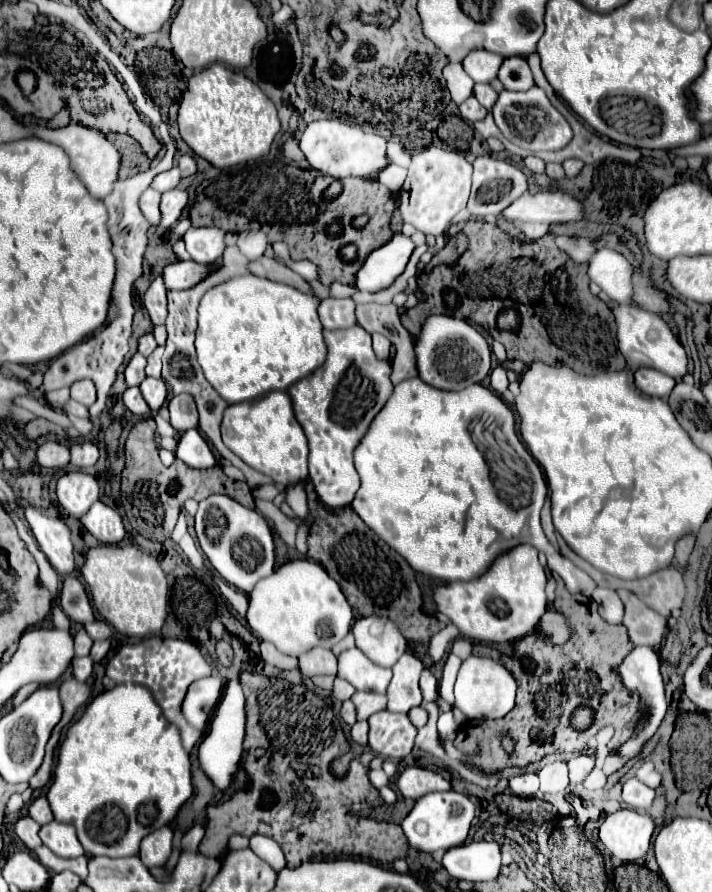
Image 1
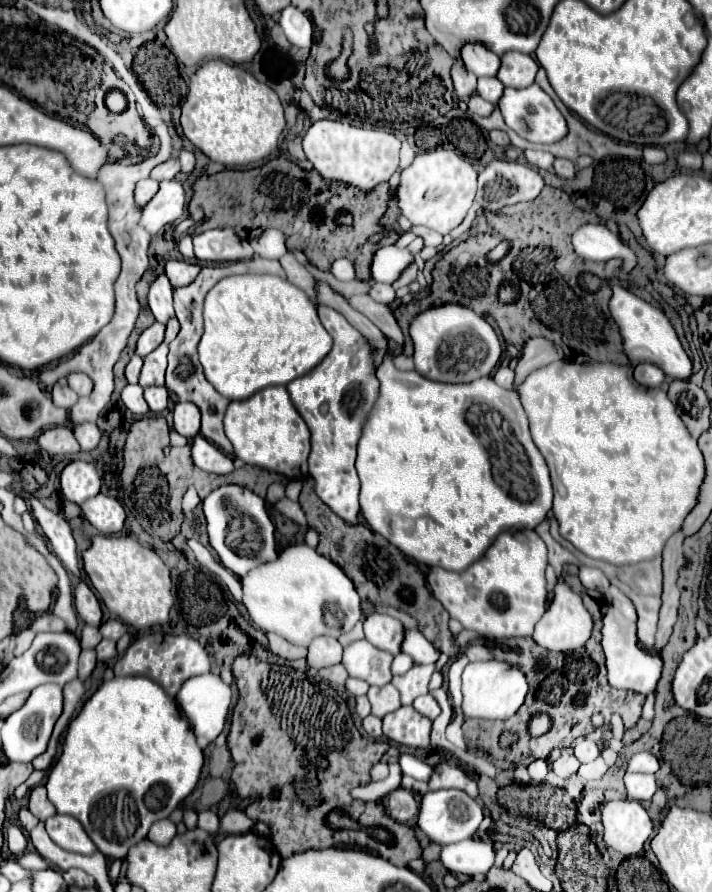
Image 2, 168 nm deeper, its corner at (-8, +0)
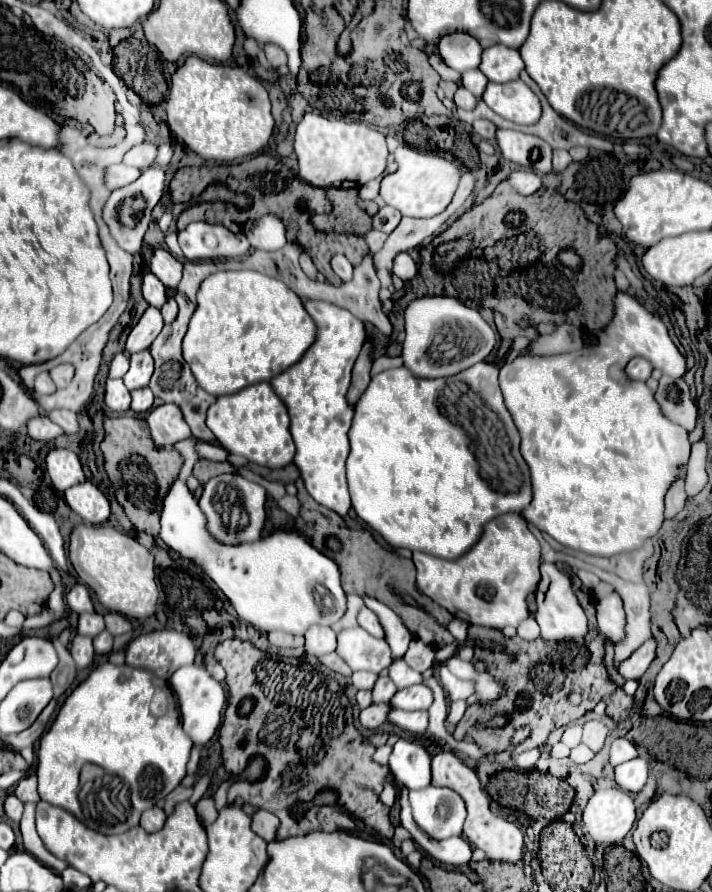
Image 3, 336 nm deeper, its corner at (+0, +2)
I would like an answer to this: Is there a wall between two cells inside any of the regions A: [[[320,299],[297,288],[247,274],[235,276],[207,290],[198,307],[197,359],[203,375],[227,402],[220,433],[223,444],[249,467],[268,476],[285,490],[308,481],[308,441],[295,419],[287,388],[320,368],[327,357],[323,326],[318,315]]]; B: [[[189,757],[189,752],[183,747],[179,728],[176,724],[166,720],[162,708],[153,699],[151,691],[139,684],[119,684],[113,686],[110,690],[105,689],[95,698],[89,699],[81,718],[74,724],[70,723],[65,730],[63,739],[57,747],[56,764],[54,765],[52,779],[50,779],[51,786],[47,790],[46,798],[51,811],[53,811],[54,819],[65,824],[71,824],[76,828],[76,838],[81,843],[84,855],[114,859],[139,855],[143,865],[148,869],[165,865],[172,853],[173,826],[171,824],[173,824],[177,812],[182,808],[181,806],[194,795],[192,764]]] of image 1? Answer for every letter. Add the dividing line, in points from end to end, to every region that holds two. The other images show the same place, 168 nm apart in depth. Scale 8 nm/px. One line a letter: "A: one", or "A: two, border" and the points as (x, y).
A: two, border (286, 391), (266, 391), (252, 399), (228, 405)
B: two, border (170, 825), (162, 825), (150, 831), (140, 841), (138, 854)

